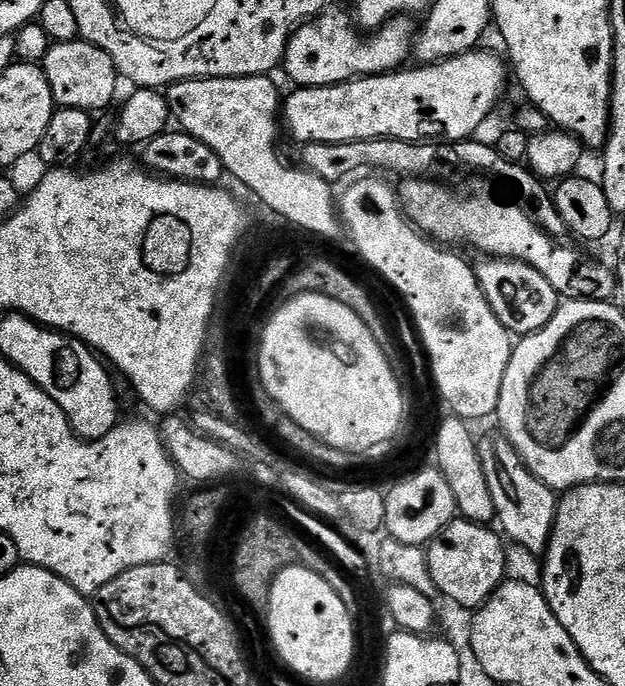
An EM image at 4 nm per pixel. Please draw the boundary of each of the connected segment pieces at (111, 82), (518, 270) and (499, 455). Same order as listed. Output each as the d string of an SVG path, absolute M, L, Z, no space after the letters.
M77 38L61 44L53 43L45 54L42 67L50 82L53 101L61 108L73 108L97 114L116 96L118 73L110 54L89 40Z
M484 258L481 261L481 264L475 265L480 288L490 302L498 322L502 322L502 326L506 326L509 332L523 338L531 332L542 330L542 326L554 318L560 309L562 297L554 290L554 286L550 286L550 282L546 282L546 278L542 278L542 274L538 274L538 270L534 270L534 266L521 260Z
M480 436L478 440L482 470L486 474L486 482L490 486L490 494L494 498L496 520L503 535L513 540L520 548L528 552L543 553L548 546L552 527L556 524L557 493L536 477L524 465L524 459L518 450L508 441L507 436Z

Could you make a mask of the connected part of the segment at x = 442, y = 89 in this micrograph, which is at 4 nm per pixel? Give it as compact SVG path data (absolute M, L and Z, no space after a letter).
M480 51L452 56L440 64L415 66L409 72L397 70L361 76L347 84L321 88L297 87L283 101L283 127L301 145L382 139L422 144L475 137L484 119L495 110L504 83L510 80L503 59L500 61L492 52Z

